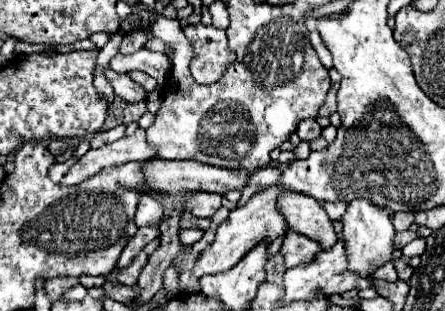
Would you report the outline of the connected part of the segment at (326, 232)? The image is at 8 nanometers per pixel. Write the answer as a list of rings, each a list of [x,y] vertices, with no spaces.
[[[283,192],[279,196],[279,208],[289,220],[289,230],[309,236],[323,250],[329,250],[337,242],[333,222],[315,198],[299,196],[297,192]]]

